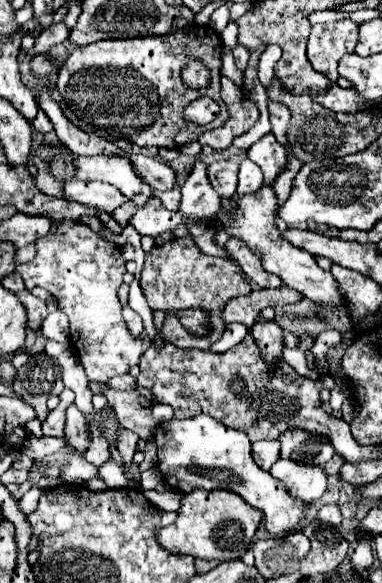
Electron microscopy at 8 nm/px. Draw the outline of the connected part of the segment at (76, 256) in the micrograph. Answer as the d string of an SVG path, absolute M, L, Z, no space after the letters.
M58 221L50 233L36 241L36 257L32 263L16 267L24 279L24 287L44 287L58 301L70 319L70 343L90 381L106 383L116 375L126 375L142 357L142 341L134 339L122 319L120 301L116 297L122 285L124 259L116 245L108 243L100 233L84 223Z

